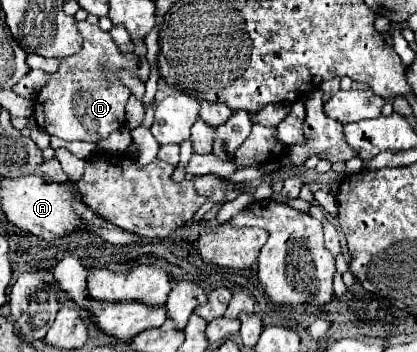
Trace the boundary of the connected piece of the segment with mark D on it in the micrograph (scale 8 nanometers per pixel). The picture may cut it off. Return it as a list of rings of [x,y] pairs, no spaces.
[[[82,20],[76,22],[76,28],[84,38],[82,50],[58,60],[56,72],[48,74],[48,82],[34,100],[34,116],[42,130],[62,140],[98,142],[124,126],[124,106],[130,98],[130,88],[120,80],[120,72],[128,70],[138,76],[140,66],[126,58],[112,36],[100,30],[98,24]]]

